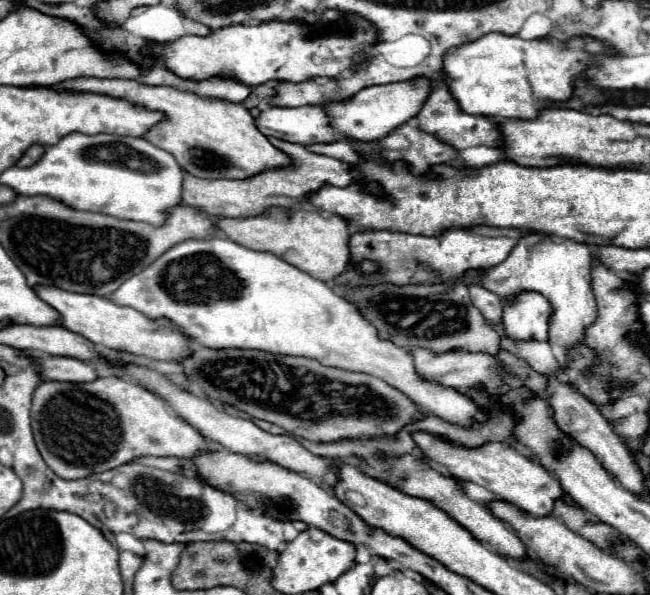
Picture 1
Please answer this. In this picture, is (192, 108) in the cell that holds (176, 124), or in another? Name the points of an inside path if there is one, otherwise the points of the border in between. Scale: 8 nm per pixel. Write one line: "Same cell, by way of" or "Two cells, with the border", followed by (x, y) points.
Same cell, by way of (183, 118)

